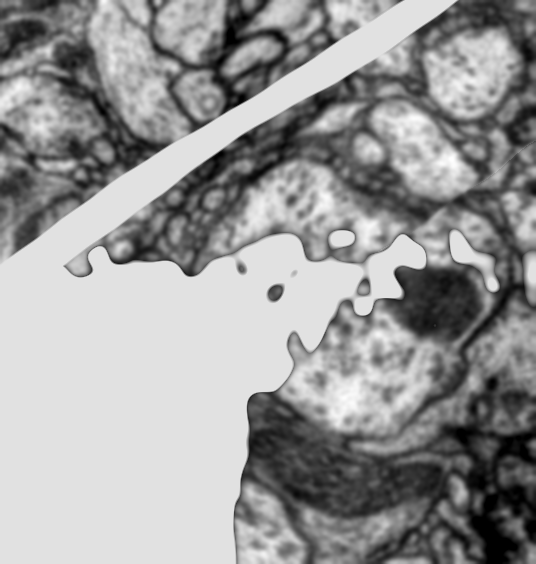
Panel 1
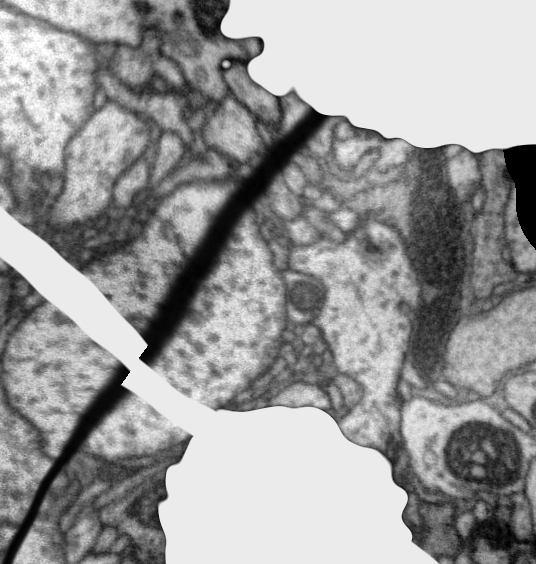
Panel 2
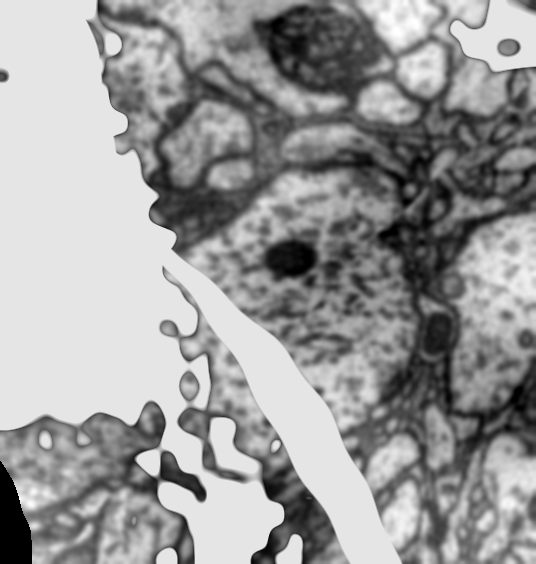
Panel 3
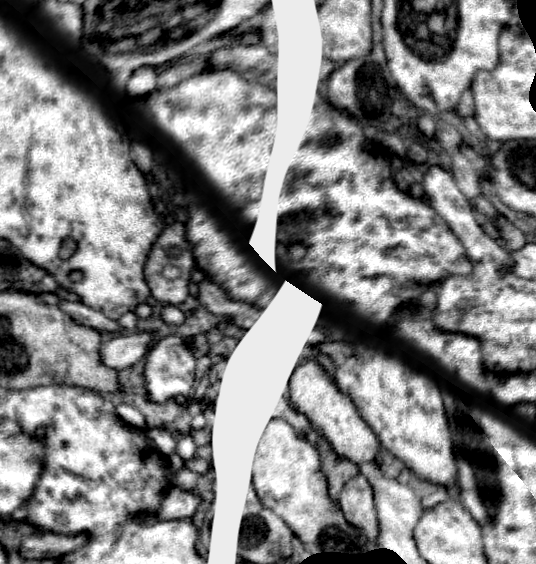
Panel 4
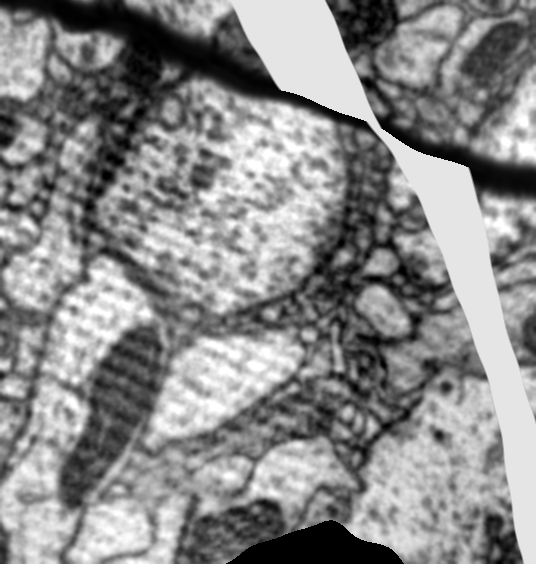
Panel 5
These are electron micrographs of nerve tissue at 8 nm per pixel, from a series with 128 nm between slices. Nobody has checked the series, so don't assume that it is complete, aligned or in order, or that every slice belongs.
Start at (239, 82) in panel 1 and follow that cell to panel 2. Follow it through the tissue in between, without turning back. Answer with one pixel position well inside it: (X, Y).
(234, 129)

